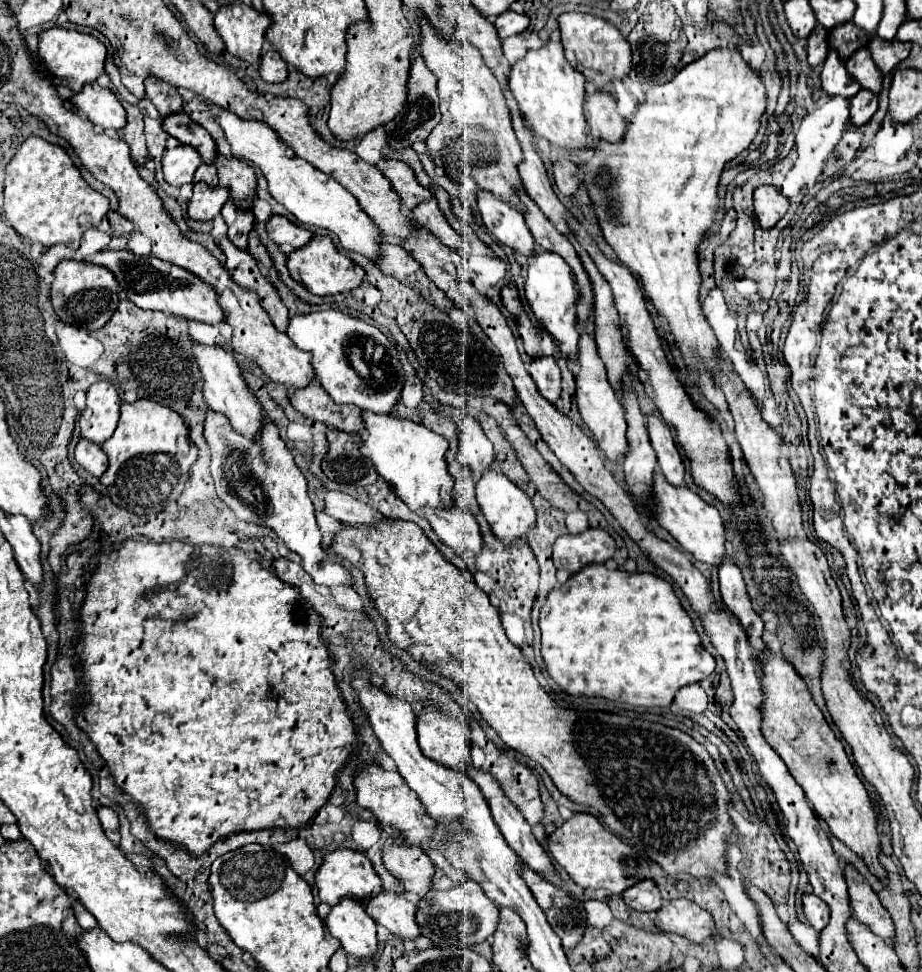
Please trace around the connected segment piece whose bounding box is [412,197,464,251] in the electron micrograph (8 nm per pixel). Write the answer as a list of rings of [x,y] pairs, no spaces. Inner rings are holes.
[[[434,197],[428,199],[428,201],[424,201],[424,203],[420,203],[420,205],[412,211],[412,215],[414,215],[414,221],[416,221],[418,225],[422,225],[424,229],[428,229],[428,231],[430,231],[434,237],[438,237],[446,247],[456,249],[456,251],[460,251],[460,249],[464,247],[464,241],[462,241],[460,235],[450,227],[450,223],[446,221],[446,217],[440,213],[438,203],[436,203]]]

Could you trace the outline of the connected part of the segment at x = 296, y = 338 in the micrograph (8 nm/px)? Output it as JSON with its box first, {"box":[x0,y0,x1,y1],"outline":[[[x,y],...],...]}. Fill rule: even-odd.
{"box":[286,309,404,413],"outline":[[[328,309],[308,315],[292,315],[286,333],[298,349],[312,353],[316,379],[336,403],[354,405],[362,413],[392,413],[404,389],[404,369],[396,347],[378,327]]]}

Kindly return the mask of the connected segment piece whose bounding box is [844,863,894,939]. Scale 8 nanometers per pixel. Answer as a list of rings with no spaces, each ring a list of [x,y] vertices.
[[[844,863],[844,879],[848,885],[848,895],[850,895],[850,907],[852,913],[858,917],[858,921],[866,923],[876,935],[884,939],[894,937],[894,925],[890,913],[882,909],[882,903],[878,901],[878,895],[870,889],[868,881],[854,871],[852,865]]]

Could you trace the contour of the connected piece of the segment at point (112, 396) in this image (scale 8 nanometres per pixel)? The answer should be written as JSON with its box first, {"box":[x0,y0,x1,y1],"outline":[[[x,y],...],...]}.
{"box":[80,381,120,445],"outline":[[[98,381],[88,389],[86,407],[80,413],[82,437],[102,445],[112,437],[120,419],[120,397],[112,383]]]}

